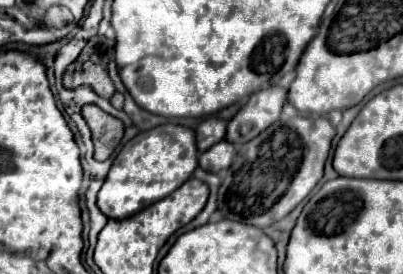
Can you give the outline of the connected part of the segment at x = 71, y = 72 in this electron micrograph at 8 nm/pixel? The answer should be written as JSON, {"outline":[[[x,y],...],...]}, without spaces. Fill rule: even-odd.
{"outline":[[[91,37],[85,45],[85,49],[81,51],[81,55],[77,57],[77,61],[73,61],[65,75],[63,75],[63,85],[67,89],[75,89],[79,85],[89,85],[95,89],[97,95],[109,99],[115,93],[113,81],[107,73],[107,65],[111,61],[113,55],[113,47],[115,41],[107,39],[107,37]]]}

